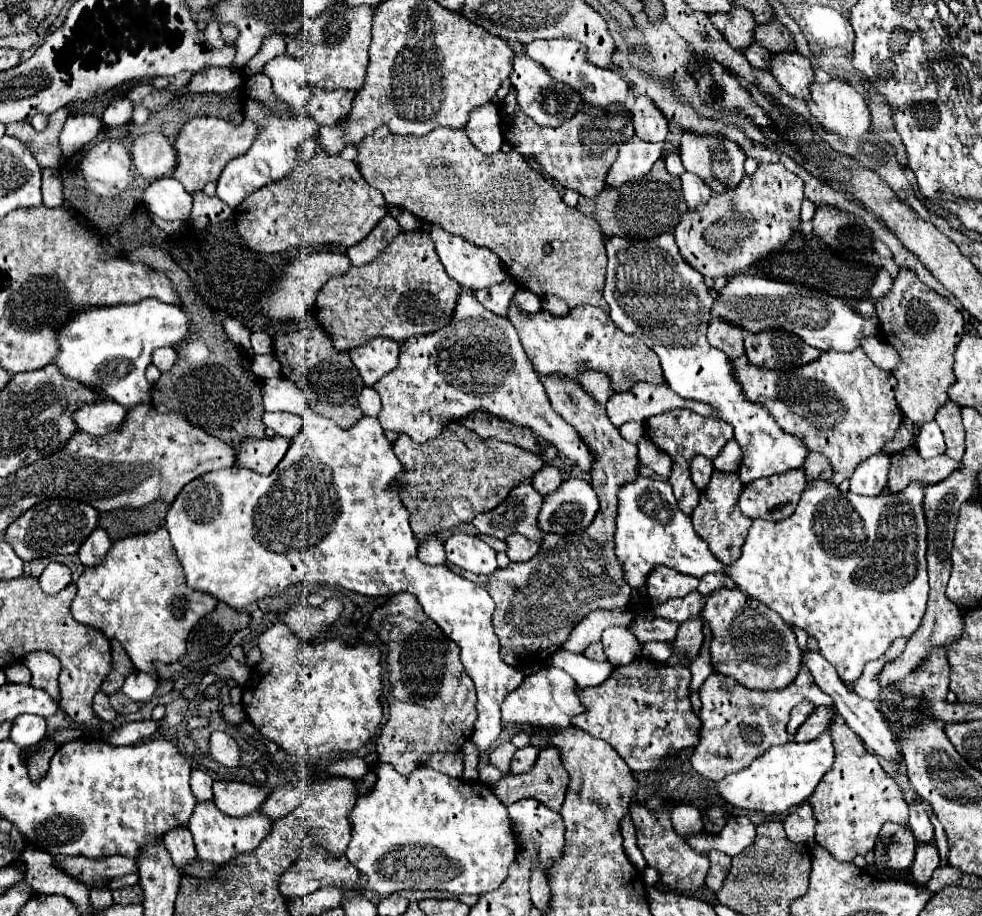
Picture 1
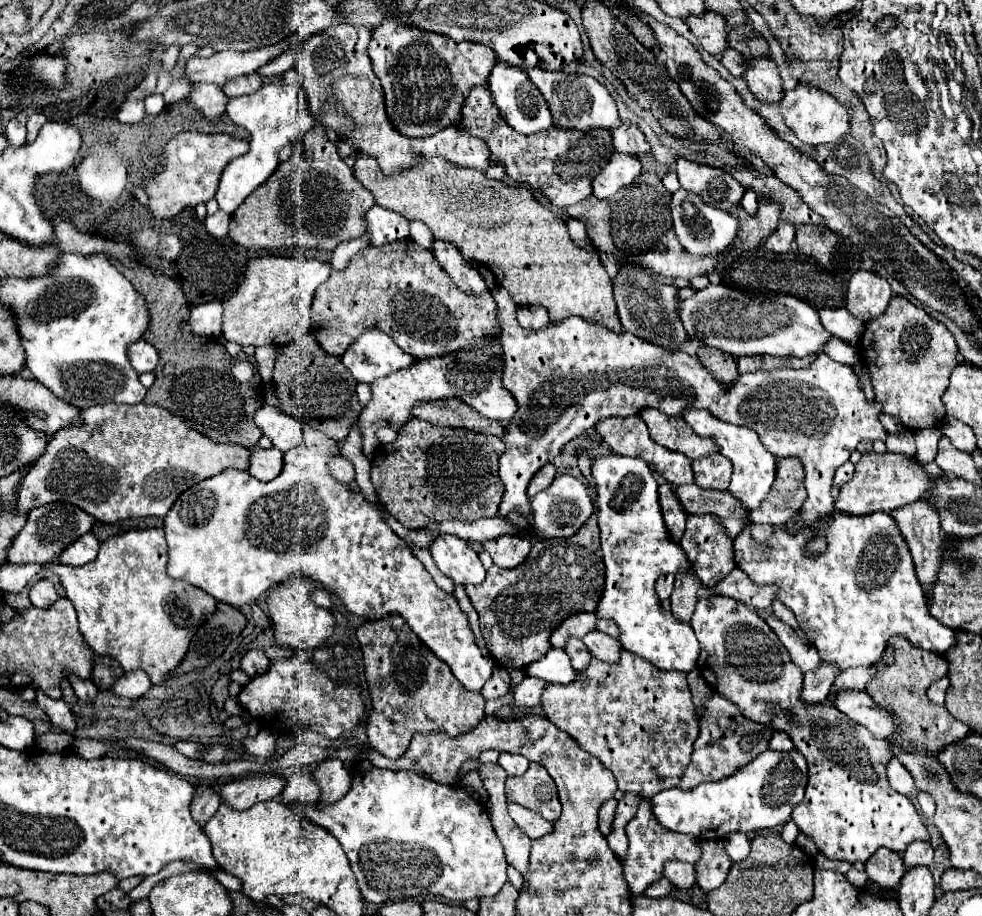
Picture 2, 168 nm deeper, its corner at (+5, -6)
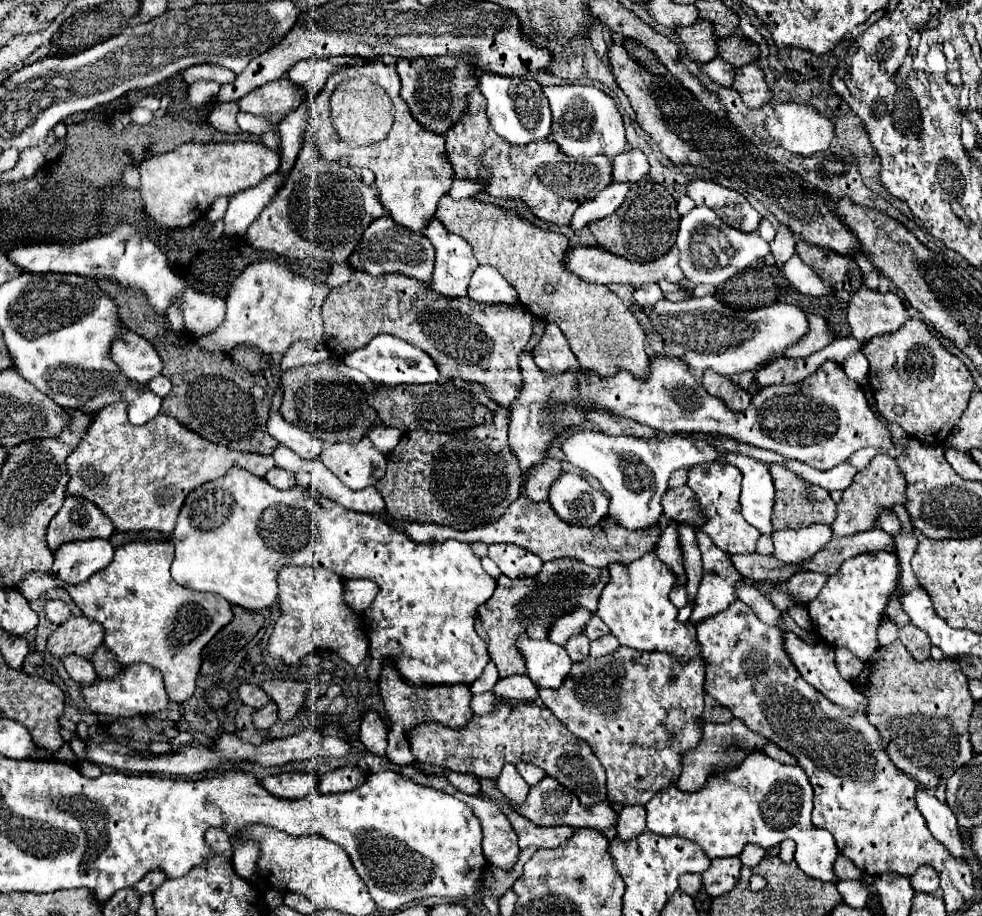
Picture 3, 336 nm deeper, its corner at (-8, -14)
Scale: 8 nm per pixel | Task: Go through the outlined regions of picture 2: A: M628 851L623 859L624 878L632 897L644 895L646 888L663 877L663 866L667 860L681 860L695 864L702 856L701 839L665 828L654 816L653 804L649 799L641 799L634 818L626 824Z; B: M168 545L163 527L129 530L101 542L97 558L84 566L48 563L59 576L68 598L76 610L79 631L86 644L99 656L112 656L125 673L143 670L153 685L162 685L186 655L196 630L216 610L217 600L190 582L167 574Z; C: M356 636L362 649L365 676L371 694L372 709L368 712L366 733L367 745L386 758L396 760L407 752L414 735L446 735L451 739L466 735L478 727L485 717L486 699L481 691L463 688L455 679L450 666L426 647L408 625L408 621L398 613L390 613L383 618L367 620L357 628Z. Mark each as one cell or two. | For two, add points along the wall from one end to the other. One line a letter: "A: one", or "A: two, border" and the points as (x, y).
A: one
B: one
C: one

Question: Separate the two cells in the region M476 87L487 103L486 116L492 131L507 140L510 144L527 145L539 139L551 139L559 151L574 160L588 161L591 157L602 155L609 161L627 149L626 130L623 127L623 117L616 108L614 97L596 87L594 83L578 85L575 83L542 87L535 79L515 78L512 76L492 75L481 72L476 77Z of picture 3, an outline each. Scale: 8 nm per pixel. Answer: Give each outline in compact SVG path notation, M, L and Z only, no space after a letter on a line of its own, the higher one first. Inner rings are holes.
M481 72L476 77L476 87L487 103L486 116L492 131L510 144L527 145L539 139L550 139L552 112L545 97L544 87L535 79L492 75Z
M575 83L546 86L545 97L552 112L550 139L559 146L559 151L574 160L588 161L591 157L602 155L609 161L627 149L626 130L623 117L616 108L614 97L596 87L594 83L578 85Z

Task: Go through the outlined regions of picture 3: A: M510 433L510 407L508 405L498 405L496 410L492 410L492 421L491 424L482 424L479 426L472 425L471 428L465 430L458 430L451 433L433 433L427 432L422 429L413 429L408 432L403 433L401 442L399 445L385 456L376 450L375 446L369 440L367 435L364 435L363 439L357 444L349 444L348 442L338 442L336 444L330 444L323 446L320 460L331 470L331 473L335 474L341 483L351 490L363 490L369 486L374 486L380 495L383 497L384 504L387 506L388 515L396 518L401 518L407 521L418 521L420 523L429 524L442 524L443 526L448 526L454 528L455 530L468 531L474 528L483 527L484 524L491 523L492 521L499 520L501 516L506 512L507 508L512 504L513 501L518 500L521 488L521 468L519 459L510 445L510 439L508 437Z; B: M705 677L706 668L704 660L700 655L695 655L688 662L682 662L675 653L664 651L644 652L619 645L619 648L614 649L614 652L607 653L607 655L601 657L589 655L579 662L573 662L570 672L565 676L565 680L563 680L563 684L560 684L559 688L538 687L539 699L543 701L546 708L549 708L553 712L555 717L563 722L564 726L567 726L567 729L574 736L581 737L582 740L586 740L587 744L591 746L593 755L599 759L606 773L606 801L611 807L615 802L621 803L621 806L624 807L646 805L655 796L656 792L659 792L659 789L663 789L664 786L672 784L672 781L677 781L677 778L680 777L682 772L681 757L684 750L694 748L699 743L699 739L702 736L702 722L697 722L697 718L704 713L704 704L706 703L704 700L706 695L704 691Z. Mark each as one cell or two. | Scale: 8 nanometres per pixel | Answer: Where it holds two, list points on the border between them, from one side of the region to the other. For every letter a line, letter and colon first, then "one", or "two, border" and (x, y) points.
A: two, border (387, 456), (384, 475), (374, 484), (374, 487)
B: one

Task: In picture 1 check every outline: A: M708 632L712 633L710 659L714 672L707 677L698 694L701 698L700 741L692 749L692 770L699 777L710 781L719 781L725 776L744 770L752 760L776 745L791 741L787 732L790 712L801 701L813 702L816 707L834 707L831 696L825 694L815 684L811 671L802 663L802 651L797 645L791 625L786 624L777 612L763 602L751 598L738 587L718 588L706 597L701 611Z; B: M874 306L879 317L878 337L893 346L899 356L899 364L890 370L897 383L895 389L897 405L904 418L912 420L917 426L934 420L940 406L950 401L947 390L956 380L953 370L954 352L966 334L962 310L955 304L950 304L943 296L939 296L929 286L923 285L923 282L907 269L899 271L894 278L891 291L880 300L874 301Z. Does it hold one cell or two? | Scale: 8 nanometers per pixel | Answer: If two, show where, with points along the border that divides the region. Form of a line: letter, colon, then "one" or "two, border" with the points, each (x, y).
A: two, border (801, 662), (794, 679), (783, 689), (774, 690), (748, 689), (731, 677), (714, 671)
B: one

